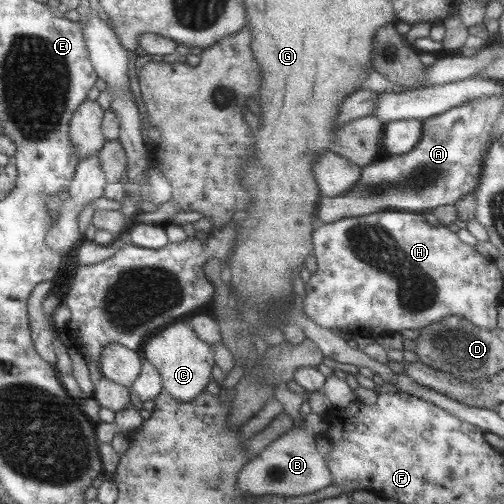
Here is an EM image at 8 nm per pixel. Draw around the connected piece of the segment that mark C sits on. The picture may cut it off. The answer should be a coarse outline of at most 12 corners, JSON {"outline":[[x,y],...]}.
{"outline":[[187,317],[143,342],[169,396],[189,402],[211,380],[210,345]]}

